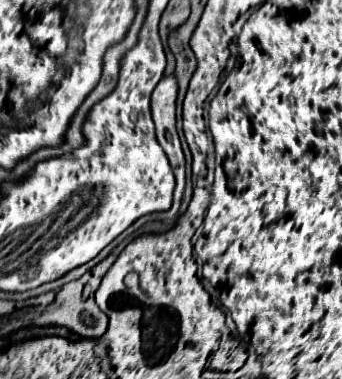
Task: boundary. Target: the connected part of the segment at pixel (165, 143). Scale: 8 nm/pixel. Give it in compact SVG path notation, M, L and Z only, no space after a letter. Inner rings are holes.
M162 77L151 95L151 113L156 139L162 145L170 167L184 173L184 153L176 129L178 83L174 77Z

